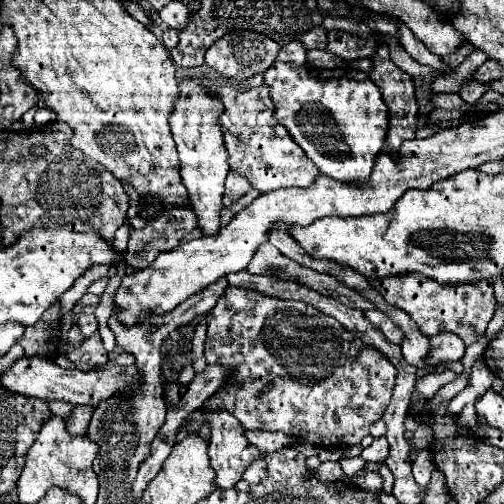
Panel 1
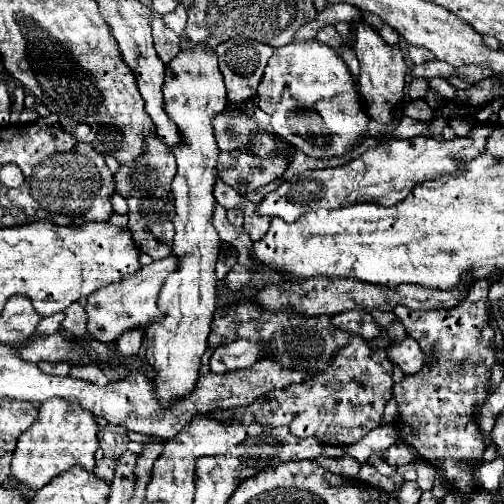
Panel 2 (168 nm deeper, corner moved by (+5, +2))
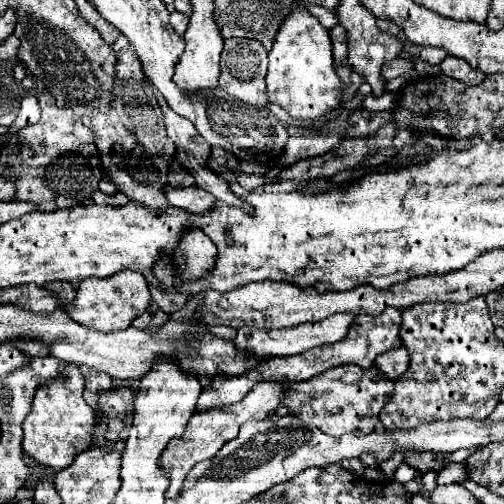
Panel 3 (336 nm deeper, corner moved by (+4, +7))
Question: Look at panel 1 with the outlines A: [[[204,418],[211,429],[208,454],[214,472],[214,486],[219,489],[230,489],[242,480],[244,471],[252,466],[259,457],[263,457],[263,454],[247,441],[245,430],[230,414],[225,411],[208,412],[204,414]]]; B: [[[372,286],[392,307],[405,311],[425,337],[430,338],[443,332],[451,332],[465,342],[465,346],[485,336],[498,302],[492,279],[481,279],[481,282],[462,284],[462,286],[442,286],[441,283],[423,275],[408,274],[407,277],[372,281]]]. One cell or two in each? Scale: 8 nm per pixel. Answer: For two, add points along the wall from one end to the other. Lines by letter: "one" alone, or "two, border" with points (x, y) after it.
A: one
B: one

